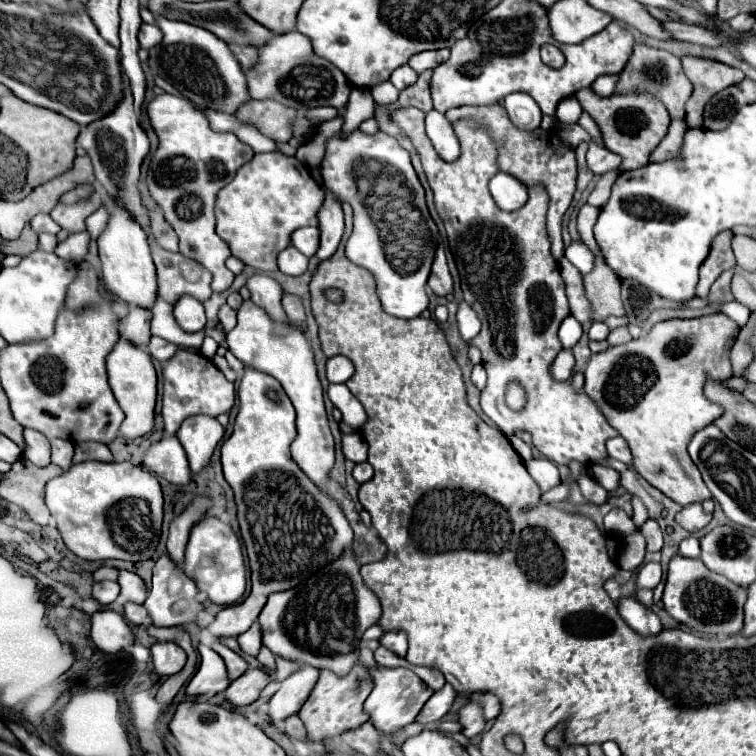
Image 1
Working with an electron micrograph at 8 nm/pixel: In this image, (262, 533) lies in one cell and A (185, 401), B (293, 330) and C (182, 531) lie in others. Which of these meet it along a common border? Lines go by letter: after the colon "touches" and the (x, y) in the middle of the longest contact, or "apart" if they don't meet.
A: touches (235, 391)
B: touches (295, 422)
C: apart

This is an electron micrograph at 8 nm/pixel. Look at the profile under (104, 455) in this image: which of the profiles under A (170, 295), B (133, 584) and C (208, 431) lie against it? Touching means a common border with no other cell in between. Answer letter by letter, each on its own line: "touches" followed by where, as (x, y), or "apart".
A: apart
B: apart
C: apart

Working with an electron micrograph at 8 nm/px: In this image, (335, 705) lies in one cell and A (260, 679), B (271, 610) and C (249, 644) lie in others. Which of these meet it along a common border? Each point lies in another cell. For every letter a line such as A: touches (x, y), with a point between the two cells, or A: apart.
A: apart
B: touches (350, 668)
C: apart

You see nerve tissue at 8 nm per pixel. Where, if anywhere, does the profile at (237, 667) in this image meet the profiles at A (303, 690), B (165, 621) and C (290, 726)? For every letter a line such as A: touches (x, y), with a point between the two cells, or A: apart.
A: apart
B: apart
C: apart

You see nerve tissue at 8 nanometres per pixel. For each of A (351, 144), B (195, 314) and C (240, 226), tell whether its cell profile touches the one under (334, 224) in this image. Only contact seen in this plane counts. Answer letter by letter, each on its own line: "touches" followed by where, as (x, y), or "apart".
A: touches (333, 196)
B: apart
C: touches (320, 208)

